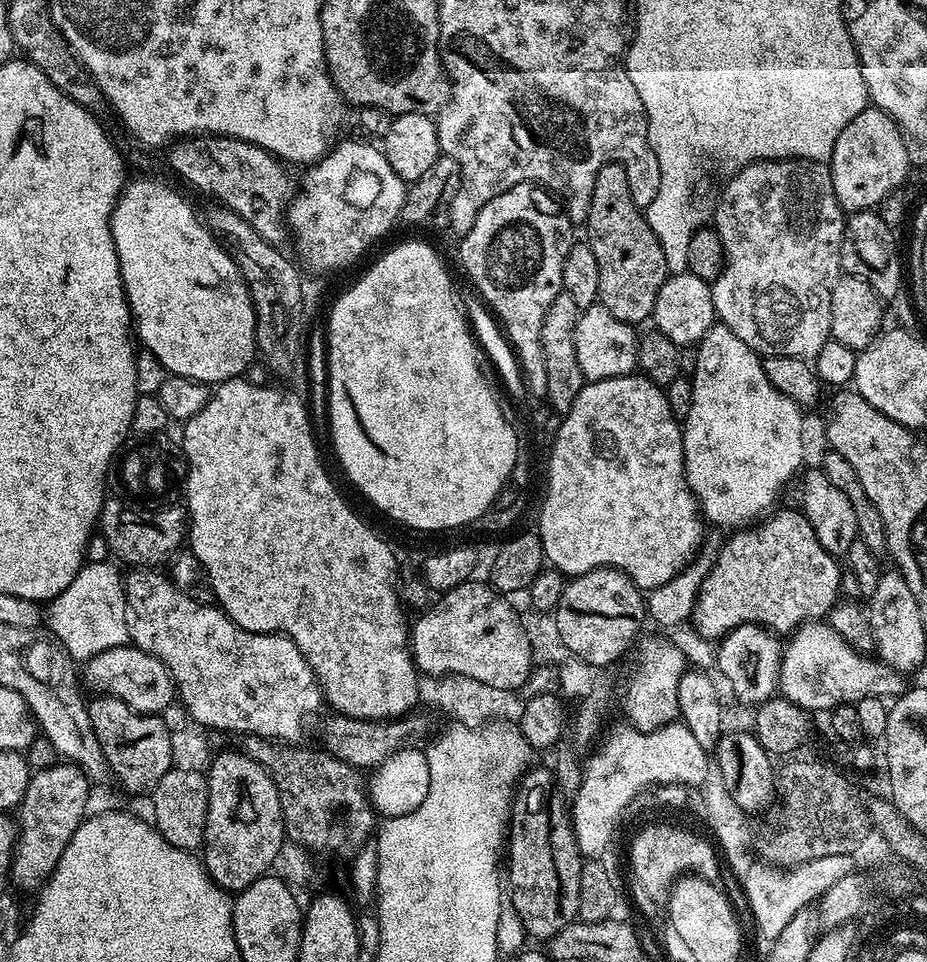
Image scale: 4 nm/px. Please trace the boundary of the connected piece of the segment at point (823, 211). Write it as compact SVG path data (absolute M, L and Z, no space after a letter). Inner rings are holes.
M755 160L753 164L747 164L739 172L731 177L732 181L724 188L720 201L716 204L716 221L714 227L718 238L722 238L724 247L724 269L717 280L711 281L712 301L716 307L716 315L719 323L724 324L746 342L758 354L764 356L802 356L815 358L818 350L831 337L830 330L830 294L842 275L840 267L840 247L844 237L845 209L841 208L838 198L834 194L834 182L832 181L831 167L822 160Z

